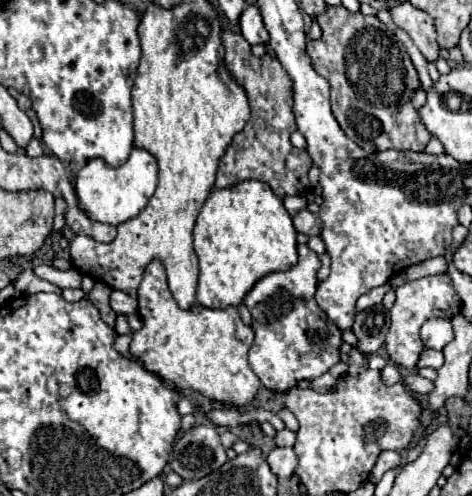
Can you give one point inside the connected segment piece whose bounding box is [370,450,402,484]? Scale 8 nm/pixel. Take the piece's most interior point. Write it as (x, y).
(387, 460)

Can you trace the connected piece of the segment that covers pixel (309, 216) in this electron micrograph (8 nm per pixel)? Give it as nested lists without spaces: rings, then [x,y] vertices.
[[[300,210],[294,218],[294,228],[298,232],[304,232],[308,236],[318,236],[320,234],[320,220],[310,212],[310,210]]]

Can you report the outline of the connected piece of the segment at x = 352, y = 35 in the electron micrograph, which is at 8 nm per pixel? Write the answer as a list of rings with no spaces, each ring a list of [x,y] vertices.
[[[328,6],[324,14],[316,16],[316,22],[322,28],[322,36],[318,40],[308,38],[306,52],[312,60],[312,68],[330,82],[332,112],[340,128],[366,152],[382,152],[390,148],[422,152],[432,134],[424,128],[424,124],[420,124],[420,116],[416,116],[416,108],[412,106],[412,96],[420,88],[420,80],[404,44],[398,42],[394,32],[376,16],[348,12],[344,6]]]

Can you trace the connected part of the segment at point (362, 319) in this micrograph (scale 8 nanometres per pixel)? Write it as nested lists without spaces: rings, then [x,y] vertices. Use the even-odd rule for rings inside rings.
[[[378,304],[378,322],[376,322],[376,308],[358,312],[352,326],[352,332],[358,338],[356,348],[362,354],[376,352],[380,346],[384,346],[388,326],[390,326],[390,312],[382,304]]]

